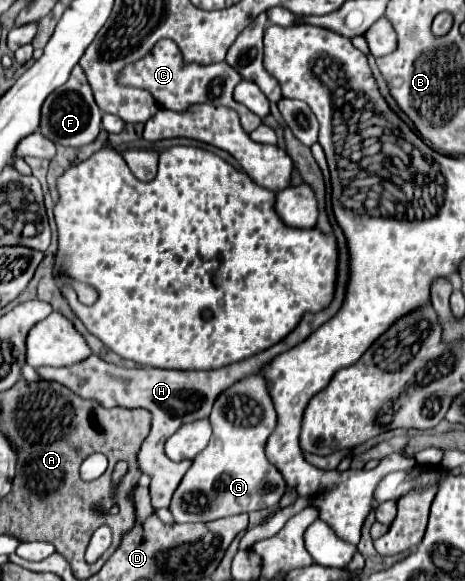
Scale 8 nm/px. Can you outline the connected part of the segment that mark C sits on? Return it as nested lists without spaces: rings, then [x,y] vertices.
[[[159,41],[159,45],[155,45],[155,49],[149,53],[149,57],[139,59],[139,63],[135,63],[135,65],[127,65],[127,69],[123,69],[119,79],[123,81],[123,85],[147,89],[155,97],[157,105],[163,109],[181,113],[181,111],[187,111],[191,105],[213,103],[213,105],[225,105],[225,107],[235,109],[241,117],[241,127],[247,133],[251,133],[253,129],[257,129],[261,125],[261,119],[255,113],[251,113],[245,105],[241,105],[233,99],[233,89],[241,81],[241,75],[235,73],[235,69],[231,69],[225,61],[211,63],[211,65],[185,63],[181,51],[173,49],[173,41]]]

